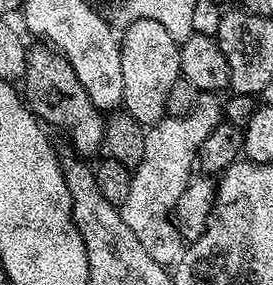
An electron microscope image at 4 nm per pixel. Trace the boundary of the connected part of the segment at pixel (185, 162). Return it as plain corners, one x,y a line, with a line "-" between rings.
215,94
200,95
184,116
164,115
162,120
146,129
141,162
135,165
131,173
129,195
125,197
121,211
125,226
133,230
141,246
145,246
145,251
158,264
174,265
183,254
185,242
171,225
171,211
173,206
177,206
181,190
185,190
185,186
193,179
202,143
221,121
219,99

